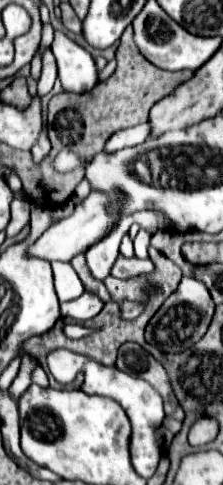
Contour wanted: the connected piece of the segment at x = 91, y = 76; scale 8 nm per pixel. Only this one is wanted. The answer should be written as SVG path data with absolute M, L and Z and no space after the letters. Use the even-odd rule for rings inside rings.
M56 33L52 53L58 63L58 79L64 91L88 93L98 83L98 73L92 55L68 39L64 33Z

